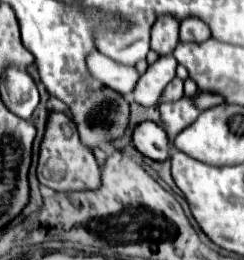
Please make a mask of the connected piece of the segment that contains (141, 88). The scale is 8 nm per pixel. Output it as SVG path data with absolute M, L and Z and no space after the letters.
M162 55L156 63L148 65L134 89L134 101L144 107L158 107L164 87L176 77L176 65L172 55Z

